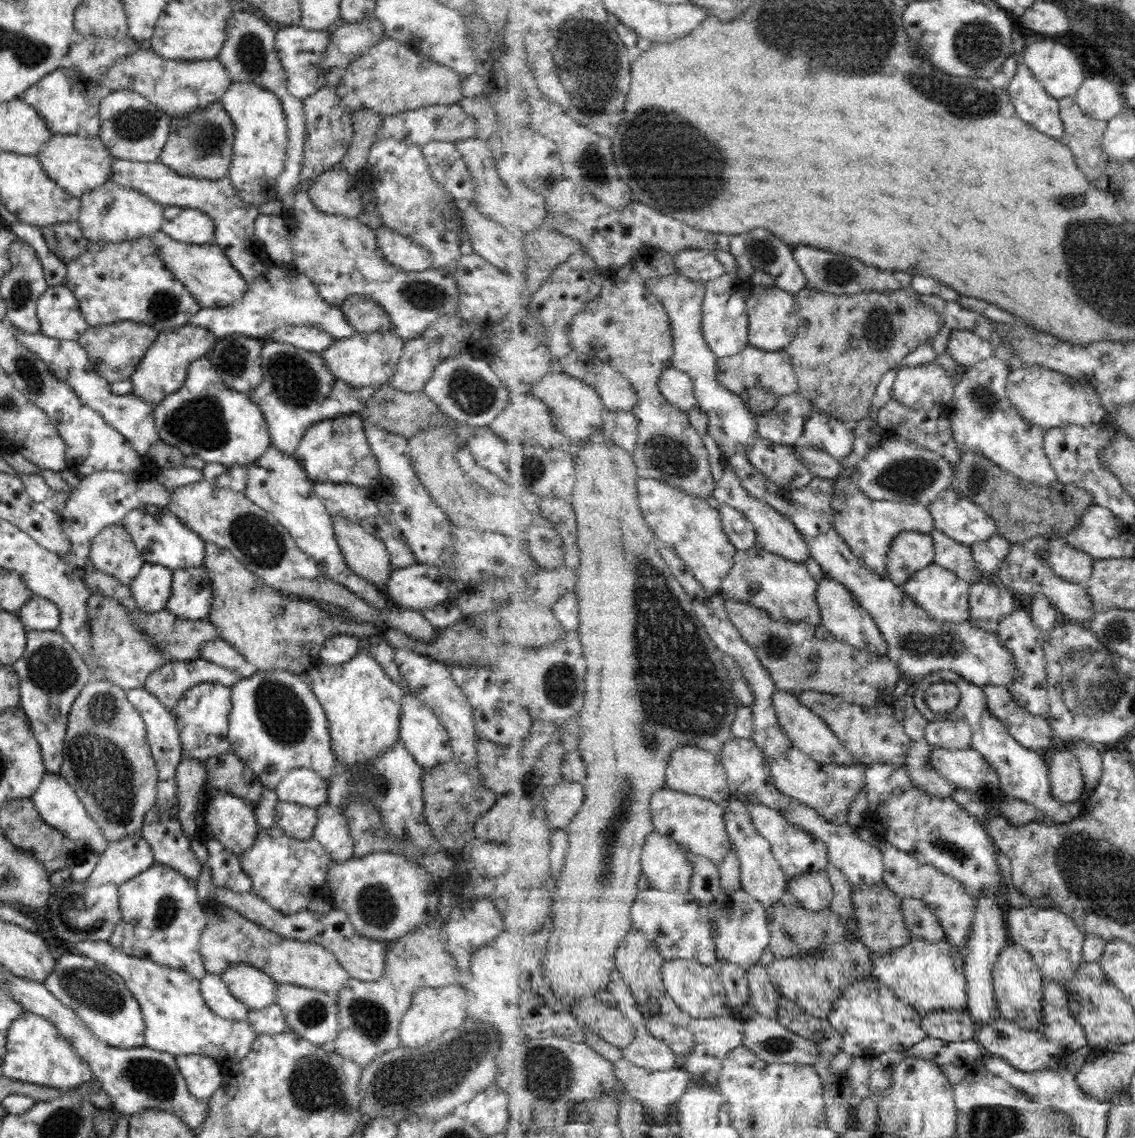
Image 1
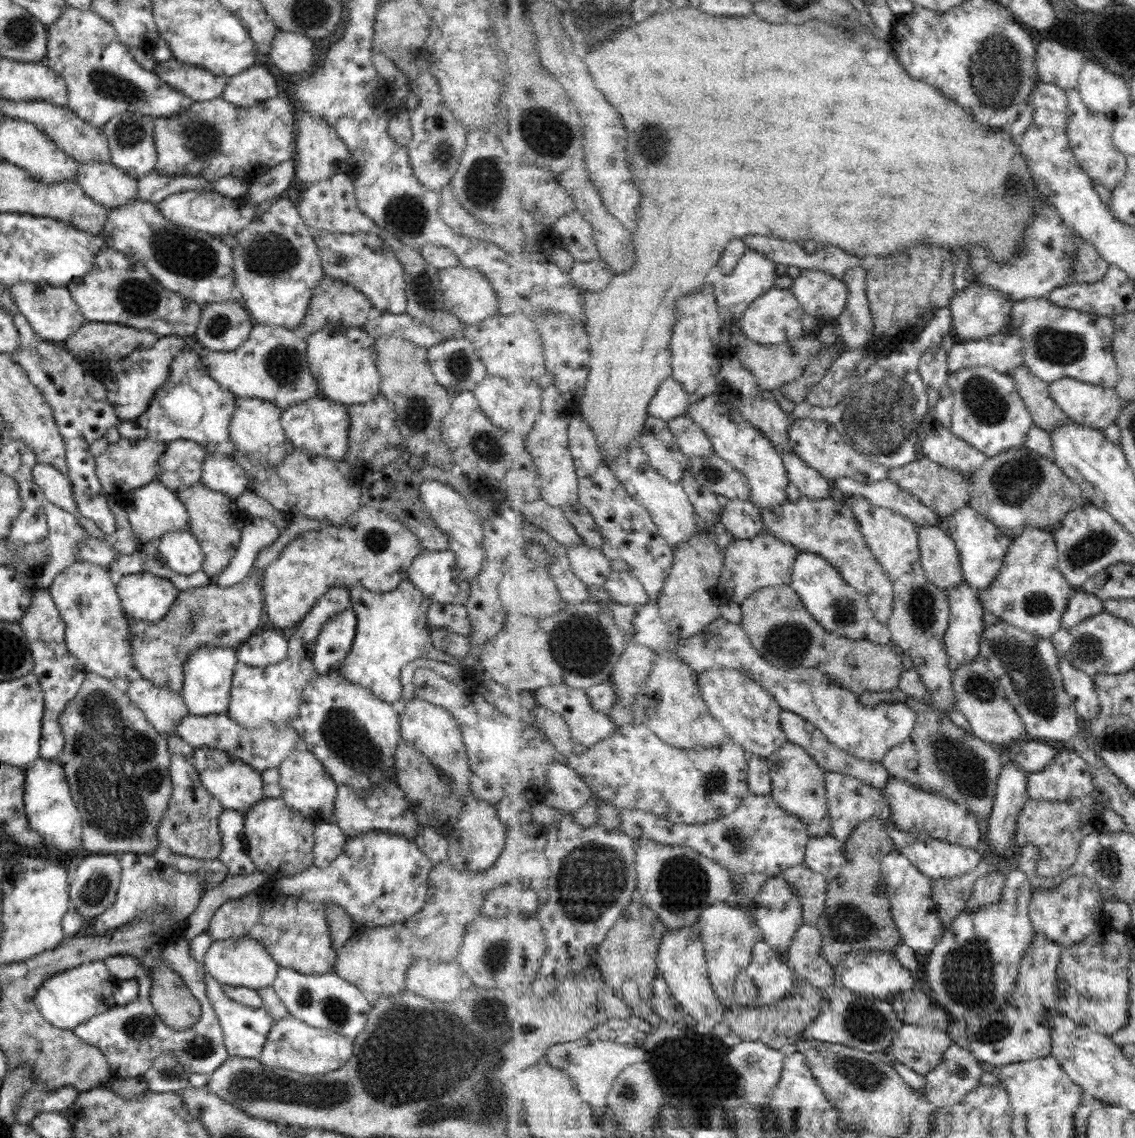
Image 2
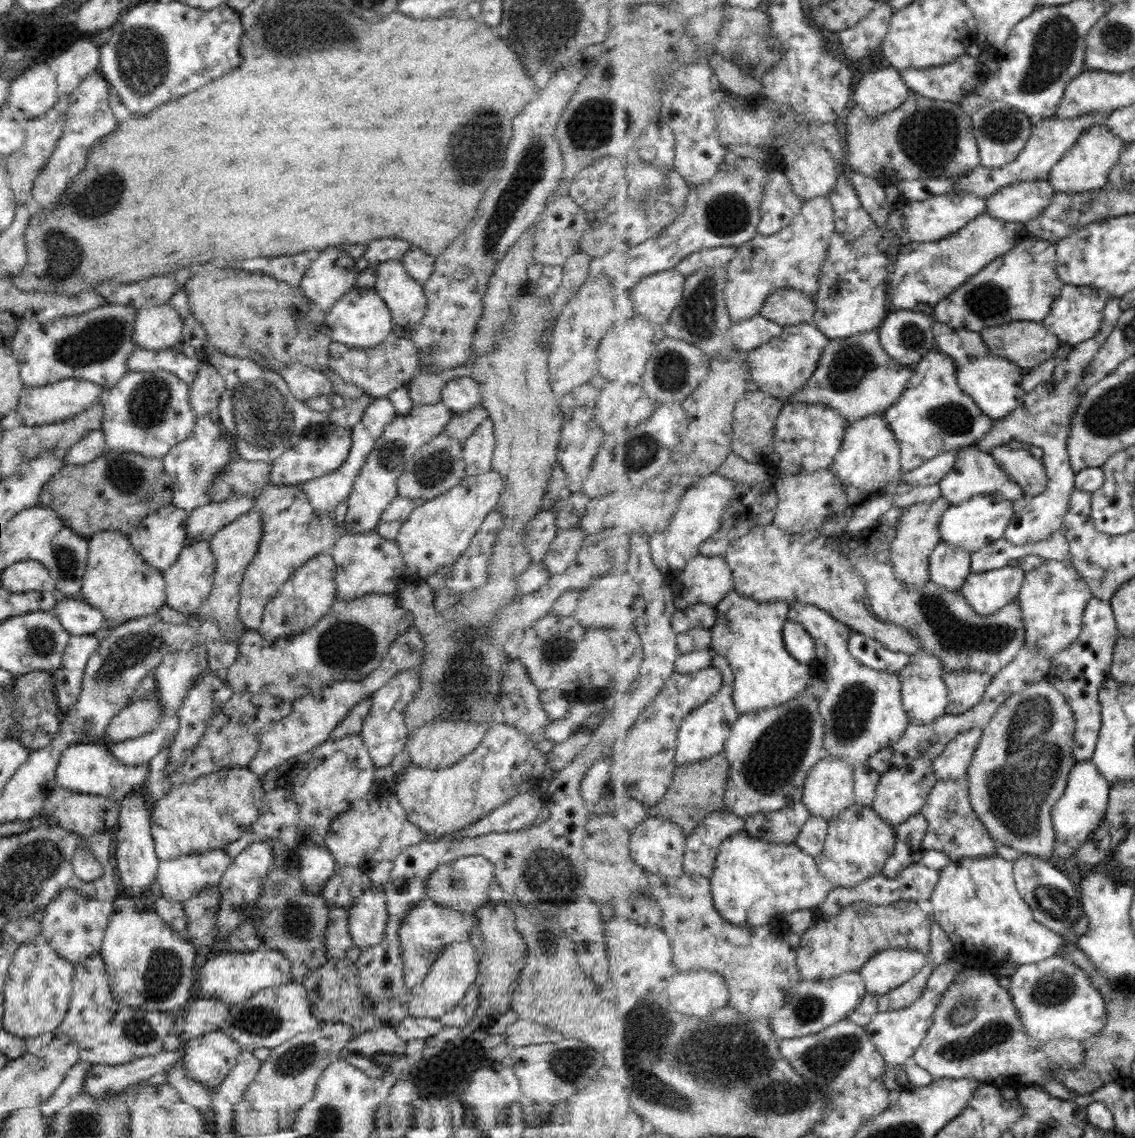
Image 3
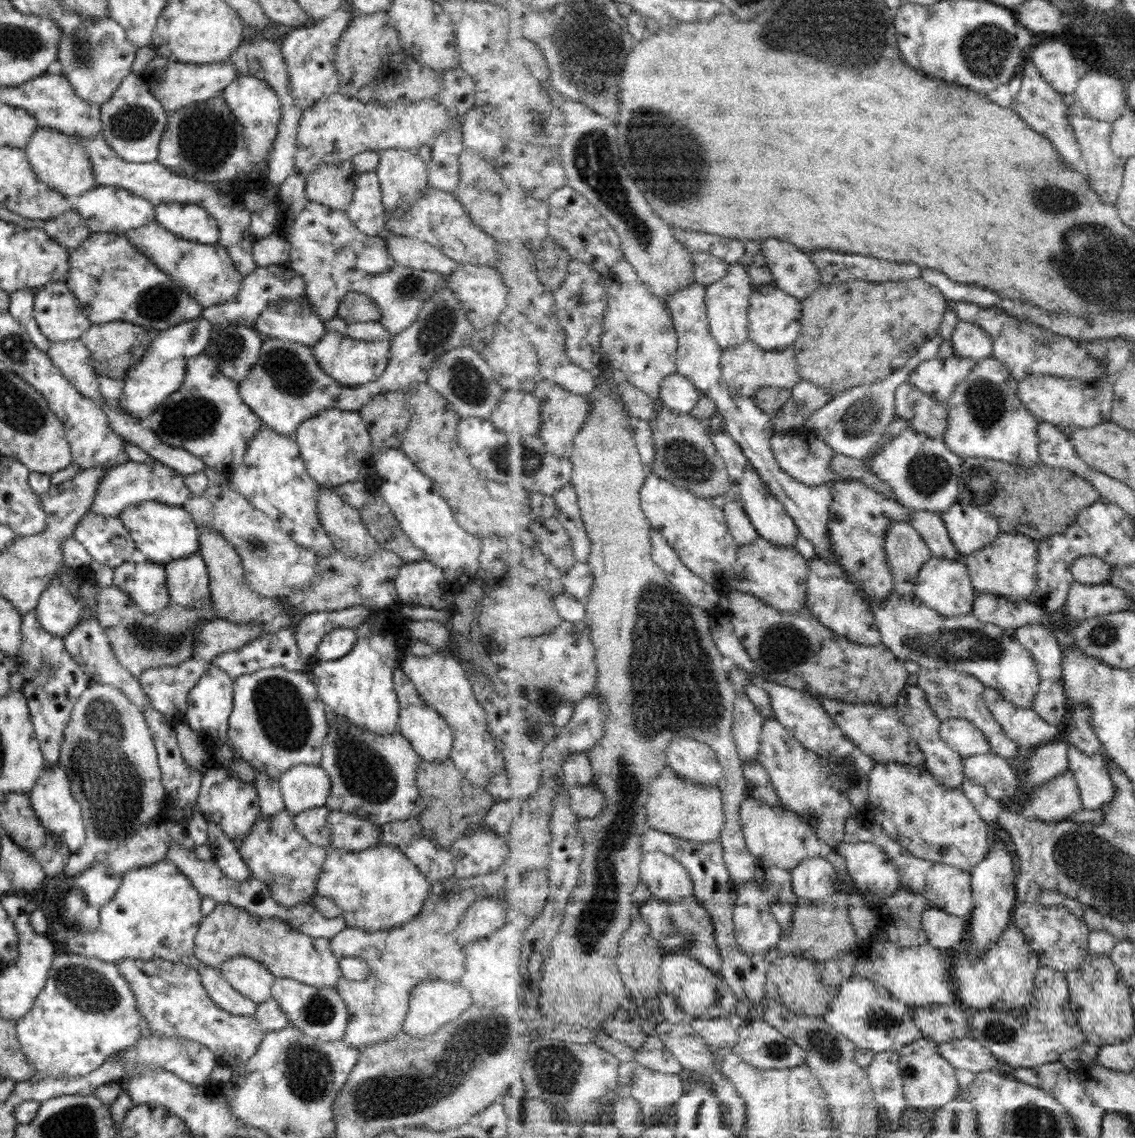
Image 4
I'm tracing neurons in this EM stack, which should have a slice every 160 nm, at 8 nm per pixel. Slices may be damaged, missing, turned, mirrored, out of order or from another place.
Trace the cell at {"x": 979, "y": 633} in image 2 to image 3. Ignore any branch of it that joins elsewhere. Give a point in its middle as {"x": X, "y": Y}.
{"x": 176, "y": 672}

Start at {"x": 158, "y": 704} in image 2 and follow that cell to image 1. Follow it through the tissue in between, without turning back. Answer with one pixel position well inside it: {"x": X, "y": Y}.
{"x": 167, "y": 683}

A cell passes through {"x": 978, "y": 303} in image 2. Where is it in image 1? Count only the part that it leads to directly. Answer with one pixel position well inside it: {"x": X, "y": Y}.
{"x": 967, "y": 348}

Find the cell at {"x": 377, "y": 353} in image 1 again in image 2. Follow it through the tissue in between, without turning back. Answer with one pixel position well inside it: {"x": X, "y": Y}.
{"x": 341, "y": 359}

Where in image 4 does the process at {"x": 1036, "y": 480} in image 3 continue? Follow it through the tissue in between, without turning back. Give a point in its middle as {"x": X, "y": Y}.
{"x": 20, "y": 574}

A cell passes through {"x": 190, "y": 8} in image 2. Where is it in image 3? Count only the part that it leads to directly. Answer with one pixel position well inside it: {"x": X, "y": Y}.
{"x": 938, "y": 28}

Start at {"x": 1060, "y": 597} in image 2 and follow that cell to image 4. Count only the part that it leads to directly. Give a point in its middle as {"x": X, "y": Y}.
{"x": 1010, "y": 568}

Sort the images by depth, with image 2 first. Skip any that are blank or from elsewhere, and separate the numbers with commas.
2, 3, 4, 1

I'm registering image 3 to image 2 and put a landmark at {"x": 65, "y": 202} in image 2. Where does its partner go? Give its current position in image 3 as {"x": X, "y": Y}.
{"x": 1069, "y": 202}

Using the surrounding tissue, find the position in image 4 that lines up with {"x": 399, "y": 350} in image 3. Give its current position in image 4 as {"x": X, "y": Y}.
{"x": 735, "y": 350}

